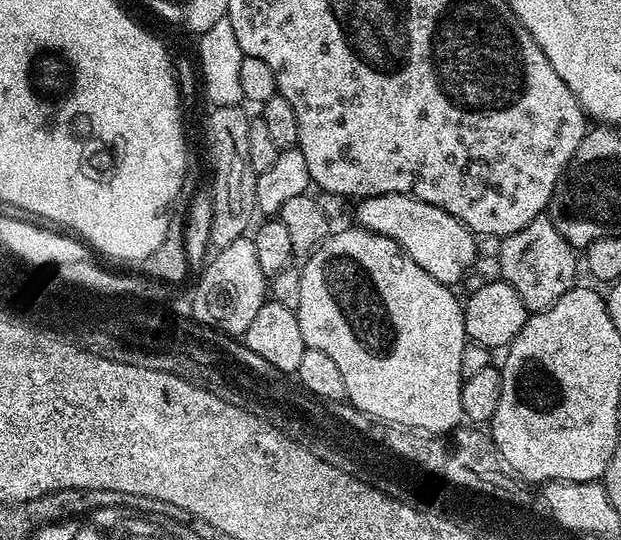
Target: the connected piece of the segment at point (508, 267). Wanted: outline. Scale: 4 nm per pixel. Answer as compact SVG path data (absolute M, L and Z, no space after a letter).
M542 215L534 218L530 226L501 239L498 276L514 286L514 290L518 290L518 298L522 298L529 313L541 312L554 306L554 302L558 302L558 298L562 298L562 294L569 292L577 283L576 256L577 249L570 242L566 242L562 234L558 234L547 215Z

